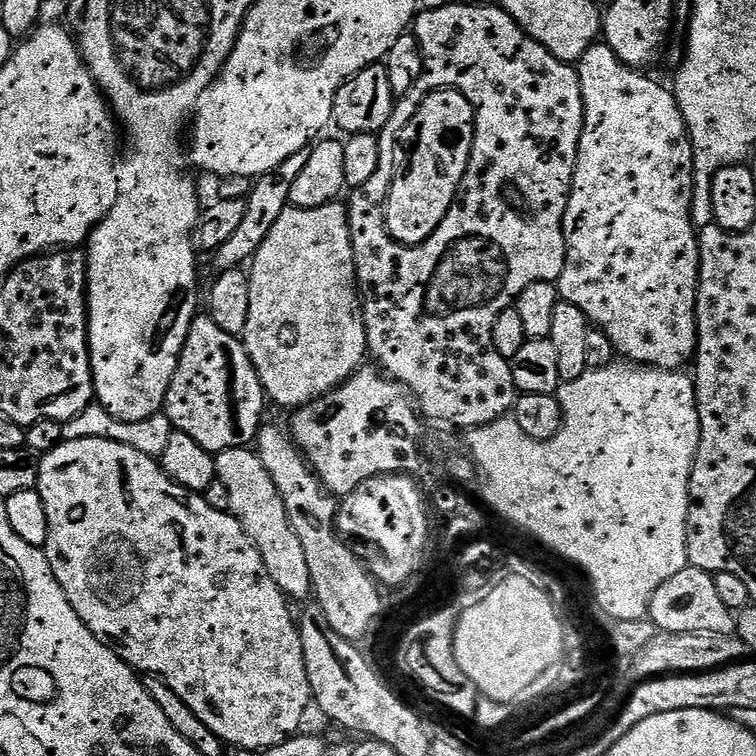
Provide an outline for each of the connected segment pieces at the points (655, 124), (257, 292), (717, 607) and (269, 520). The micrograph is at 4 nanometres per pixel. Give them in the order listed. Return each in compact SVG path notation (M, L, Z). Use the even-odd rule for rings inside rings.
M592 44L590 50L586 50L586 54L582 54L578 61L578 71L584 99L584 129L564 215L564 245L568 253L558 281L560 299L578 306L578 310L586 314L589 325L601 328L625 361L646 368L665 368L675 372L691 365L696 355L696 291L700 285L700 241L698 229L692 222L692 191L696 185L692 139L688 137L688 127L675 95L669 89L667 92L658 81L651 80L648 74L621 62L618 54L614 54L608 44Z
M343 203L317 208L288 207L252 257L248 281L250 318L246 318L242 339L271 403L273 400L287 410L301 408L346 383L365 363L368 339L356 282L348 210Z
M691 566L658 588L649 604L648 616L661 633L709 632L712 636L731 636L736 631L736 616L723 604L714 587L713 573Z
M251 447L222 450L215 453L215 458L216 479L220 480L222 486L226 486L227 492L230 493L230 512L239 520L242 530L248 535L258 554L262 554L262 562L266 562L270 578L274 578L274 582L282 589L284 595L293 601L304 599L307 601L313 595L310 566L306 566L302 542L298 542L298 534L294 534L294 526L290 526L284 499L282 494L278 494L278 486L274 486L274 478L270 478L270 470L266 470L262 458Z

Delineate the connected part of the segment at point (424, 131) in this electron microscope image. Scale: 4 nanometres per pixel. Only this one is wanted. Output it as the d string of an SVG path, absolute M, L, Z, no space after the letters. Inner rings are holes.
M439 88L418 106L414 118L398 138L402 167L388 191L386 226L400 244L423 244L446 218L456 192L468 172L468 159L476 140L476 111L453 88Z

